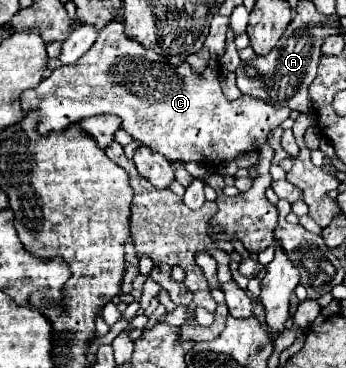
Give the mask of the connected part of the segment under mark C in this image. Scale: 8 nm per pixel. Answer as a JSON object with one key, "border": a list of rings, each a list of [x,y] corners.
{"border":[[[116,20],[116,22],[110,22],[104,30],[100,30],[94,46],[76,64],[56,68],[50,74],[50,78],[42,80],[32,90],[26,90],[22,94],[22,112],[24,116],[28,112],[38,112],[36,130],[42,136],[56,132],[56,130],[64,130],[70,124],[82,118],[88,118],[88,116],[116,114],[122,118],[122,128],[134,140],[140,140],[152,150],[158,150],[170,164],[172,162],[182,162],[182,164],[198,162],[210,168],[218,168],[242,152],[258,150],[266,142],[266,134],[272,128],[280,126],[290,116],[290,108],[276,108],[252,96],[240,96],[234,102],[226,100],[218,78],[220,78],[220,72],[212,68],[206,68],[198,76],[192,72],[188,62],[184,62],[178,68],[156,62],[150,54],[146,54],[142,44],[128,40],[124,36],[124,24]]]}

